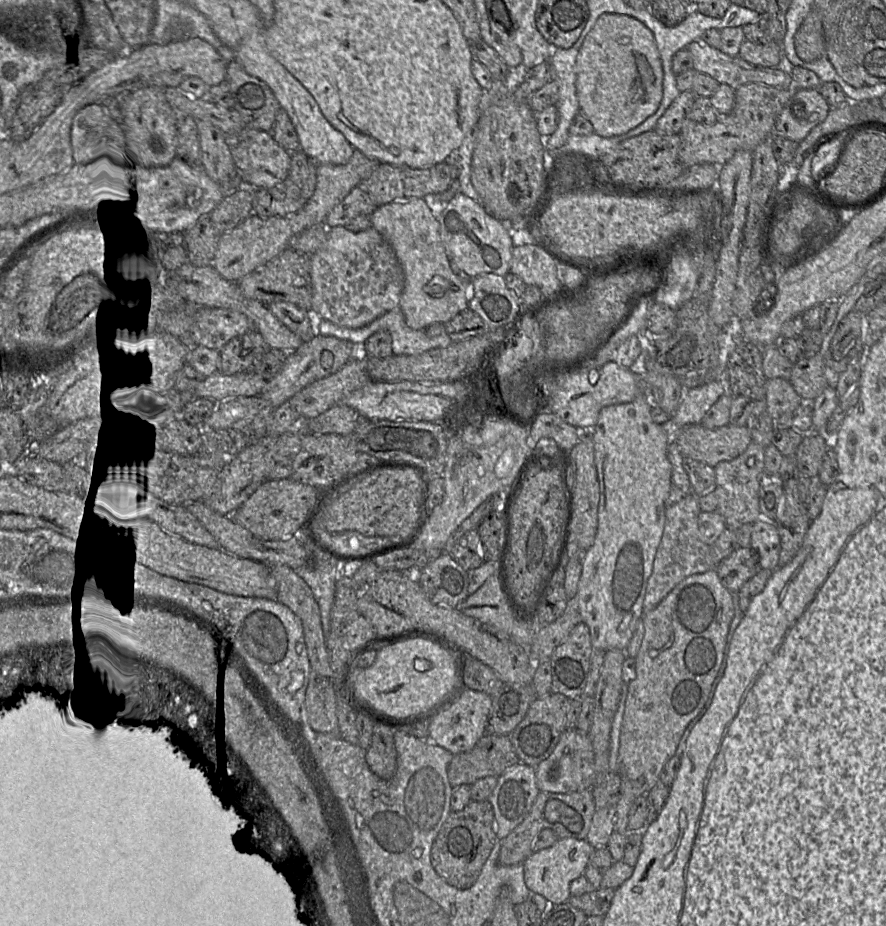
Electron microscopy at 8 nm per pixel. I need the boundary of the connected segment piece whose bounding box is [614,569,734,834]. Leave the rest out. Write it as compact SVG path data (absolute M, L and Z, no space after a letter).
M715 569L685 578L653 610L644 612L644 637L635 657L636 678L628 683L620 732L617 773L621 778L621 795L616 804L614 831L629 833L629 811L634 800L661 782L659 778L665 764L675 755L688 724L704 707L723 661L733 617L732 593L721 583Z

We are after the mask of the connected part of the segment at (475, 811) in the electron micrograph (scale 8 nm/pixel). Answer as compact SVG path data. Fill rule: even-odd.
M471 800L464 809L451 811L440 828L432 844L432 866L448 884L468 889L477 881L497 840L492 804L489 800Z

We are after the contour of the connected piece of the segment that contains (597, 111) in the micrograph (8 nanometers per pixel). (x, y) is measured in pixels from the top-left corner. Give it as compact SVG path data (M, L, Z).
M603 13L585 37L576 58L580 113L602 137L622 135L653 115L663 96L663 69L653 33L624 14Z

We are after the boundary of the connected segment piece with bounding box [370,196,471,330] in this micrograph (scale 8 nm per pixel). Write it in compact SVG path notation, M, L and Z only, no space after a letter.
M431 196L411 198L378 206L370 215L371 226L393 248L405 276L399 308L406 324L413 330L426 329L432 324L445 324L468 308L471 279L454 274L440 236L438 212L442 203L431 203Z

